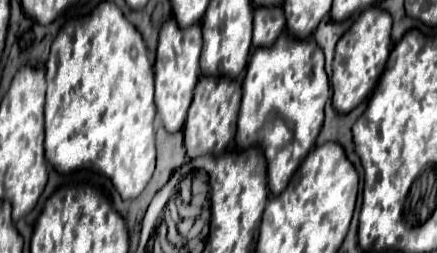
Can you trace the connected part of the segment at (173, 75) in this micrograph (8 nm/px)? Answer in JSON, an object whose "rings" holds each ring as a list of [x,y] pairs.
{"rings":[[[173,19],[163,23],[159,33],[157,61],[155,61],[155,105],[157,113],[169,133],[175,133],[183,127],[187,109],[193,99],[193,89],[199,81],[199,55],[201,55],[201,27],[193,25],[189,29],[179,29]]]}

